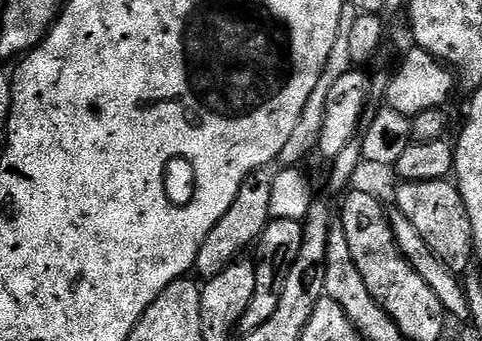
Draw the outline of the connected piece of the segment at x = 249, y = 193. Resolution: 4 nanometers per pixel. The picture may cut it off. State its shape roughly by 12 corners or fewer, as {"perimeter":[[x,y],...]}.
{"perimeter":[[271,171],[251,172],[198,250],[217,276],[259,241],[270,219]]}

